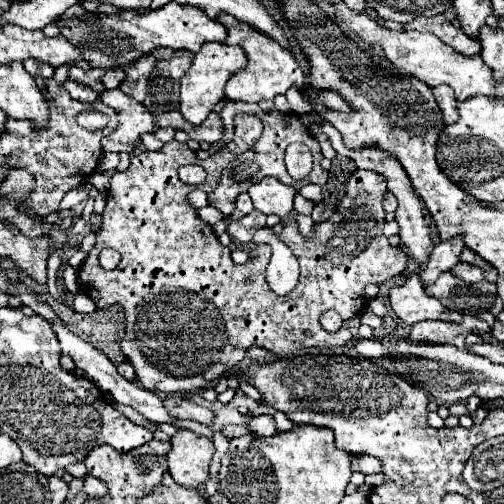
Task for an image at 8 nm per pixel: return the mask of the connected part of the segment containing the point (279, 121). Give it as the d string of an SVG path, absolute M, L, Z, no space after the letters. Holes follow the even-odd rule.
M258 110L256 116L258 116L258 118L262 120L262 124L264 124L264 130L262 130L262 136L260 136L256 148L254 148L254 150L248 150L248 152L242 154L242 156L238 156L238 158L222 172L220 184L208 194L208 204L212 204L214 208L218 208L218 210L220 210L222 214L226 214L226 216L234 210L236 196L238 196L240 192L246 192L252 184L260 182L260 180L266 178L266 176L278 178L282 184L288 184L288 186L292 186L292 188L296 188L296 190L300 190L304 184L310 184L310 182L322 186L322 184L326 184L326 180L328 180L328 172L322 170L322 166L320 166L322 154L320 154L318 140L302 126L298 114L294 114L294 112L278 112L278 110L272 110L272 112L262 112L262 110ZM290 142L304 142L304 144L312 150L312 156L314 156L314 168L312 168L312 172L310 172L306 178L302 178L302 180L294 180L294 178L286 172L286 166L284 166L284 150L286 150L286 146L288 146Z

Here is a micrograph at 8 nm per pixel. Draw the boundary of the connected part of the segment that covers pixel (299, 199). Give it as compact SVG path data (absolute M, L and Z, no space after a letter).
M296 194L296 198L294 198L294 210L298 214L312 214L312 208L314 208L314 202L312 200L304 198L302 194Z

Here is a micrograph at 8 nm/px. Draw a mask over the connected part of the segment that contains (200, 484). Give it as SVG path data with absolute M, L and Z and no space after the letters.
M178 430L170 440L172 450L168 452L168 472L176 484L184 488L202 490L208 480L208 468L216 452L212 440L196 436L190 430Z

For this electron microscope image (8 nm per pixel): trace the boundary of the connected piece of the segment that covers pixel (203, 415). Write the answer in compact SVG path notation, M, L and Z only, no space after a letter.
M168 396L164 398L164 406L166 410L170 410L172 416L178 416L178 418L188 418L188 420L196 420L200 424L206 424L212 428L214 424L214 414L210 408L202 406L202 404L196 404L188 398L178 398L178 396Z

